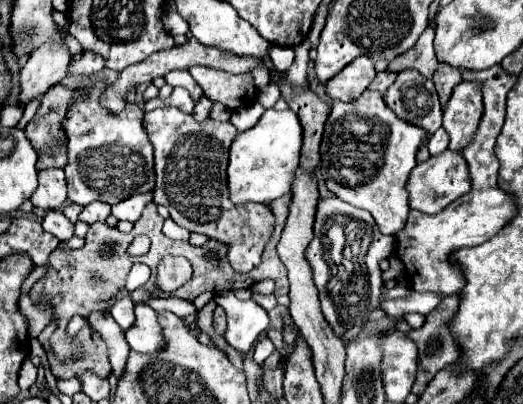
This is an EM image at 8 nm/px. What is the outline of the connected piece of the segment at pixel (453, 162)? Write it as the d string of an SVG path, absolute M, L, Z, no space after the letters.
M441 152L437 156L431 156L429 160L417 164L409 176L409 206L413 210L425 212L425 214L439 214L447 204L457 200L459 196L467 194L469 188L469 172L465 172L465 158L459 152Z

